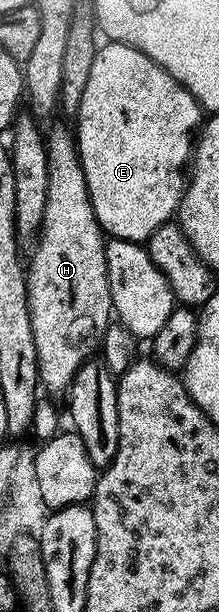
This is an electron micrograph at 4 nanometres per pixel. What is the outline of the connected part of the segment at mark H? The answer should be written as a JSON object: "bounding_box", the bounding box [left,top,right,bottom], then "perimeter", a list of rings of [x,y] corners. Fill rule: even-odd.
{"bounding_box":[25,126,112,391],"perimeter":[[[54,126],[45,135],[48,156],[48,202],[44,204],[42,234],[38,245],[29,255],[30,264],[25,267],[26,299],[32,320],[32,340],[36,340],[38,380],[50,390],[69,391],[78,370],[99,349],[102,337],[112,324],[110,285],[106,271],[106,247],[104,231],[99,226],[90,203],[88,184],[82,161],[78,155],[75,135],[66,126]]]}

